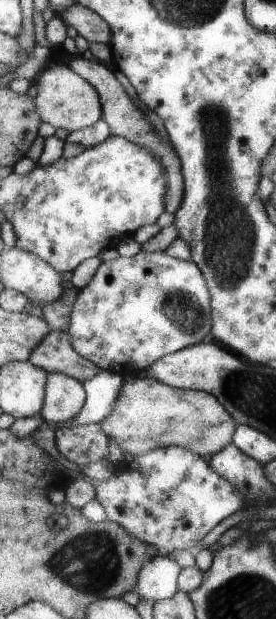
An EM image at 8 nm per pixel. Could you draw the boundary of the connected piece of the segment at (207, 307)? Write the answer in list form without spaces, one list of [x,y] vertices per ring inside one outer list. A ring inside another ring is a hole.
[[[141,249],[138,254],[131,257],[119,256],[114,260],[107,260],[100,264],[91,281],[81,289],[79,297],[72,309],[71,325],[68,332],[71,334],[73,347],[87,359],[95,362],[102,370],[119,372],[129,375],[139,369],[148,369],[163,356],[169,356],[183,348],[198,344],[210,338],[213,327],[212,293],[202,269],[193,261],[180,260],[171,257],[167,252],[146,252]]]

